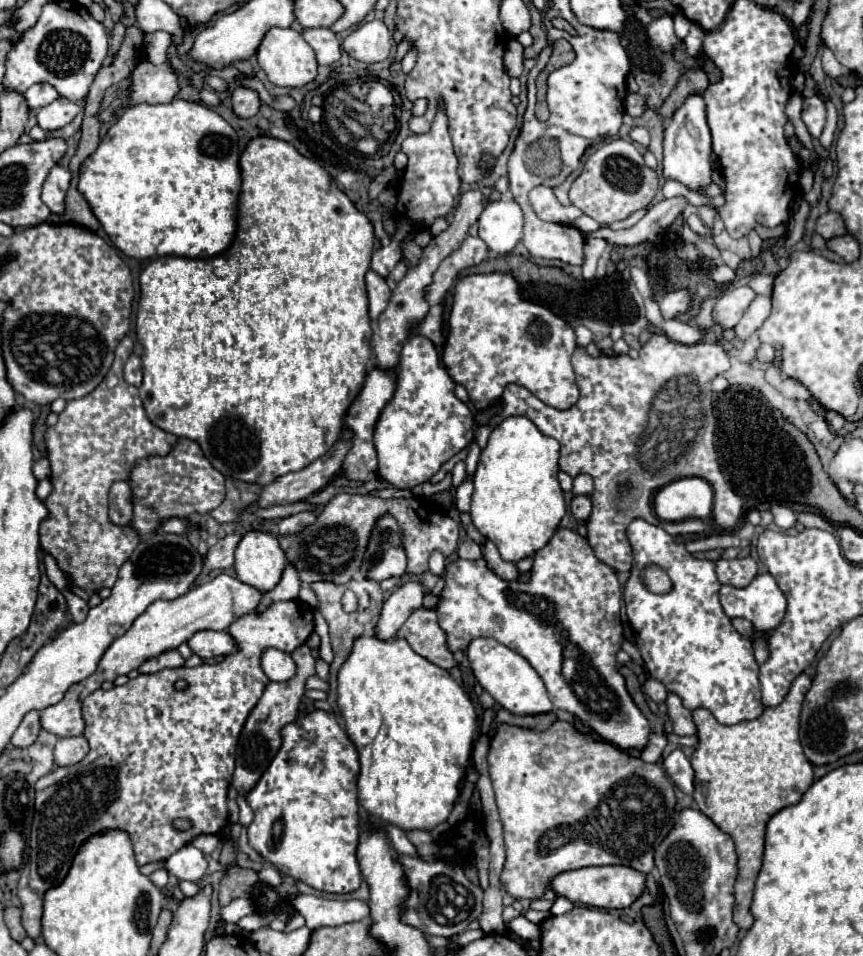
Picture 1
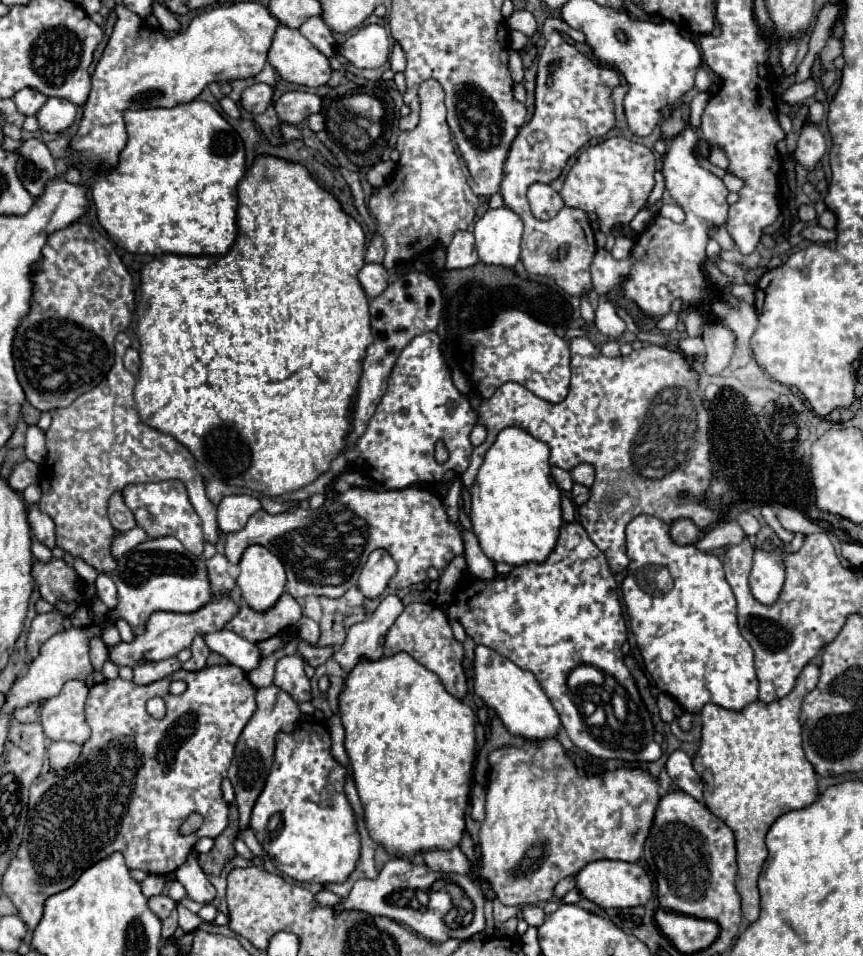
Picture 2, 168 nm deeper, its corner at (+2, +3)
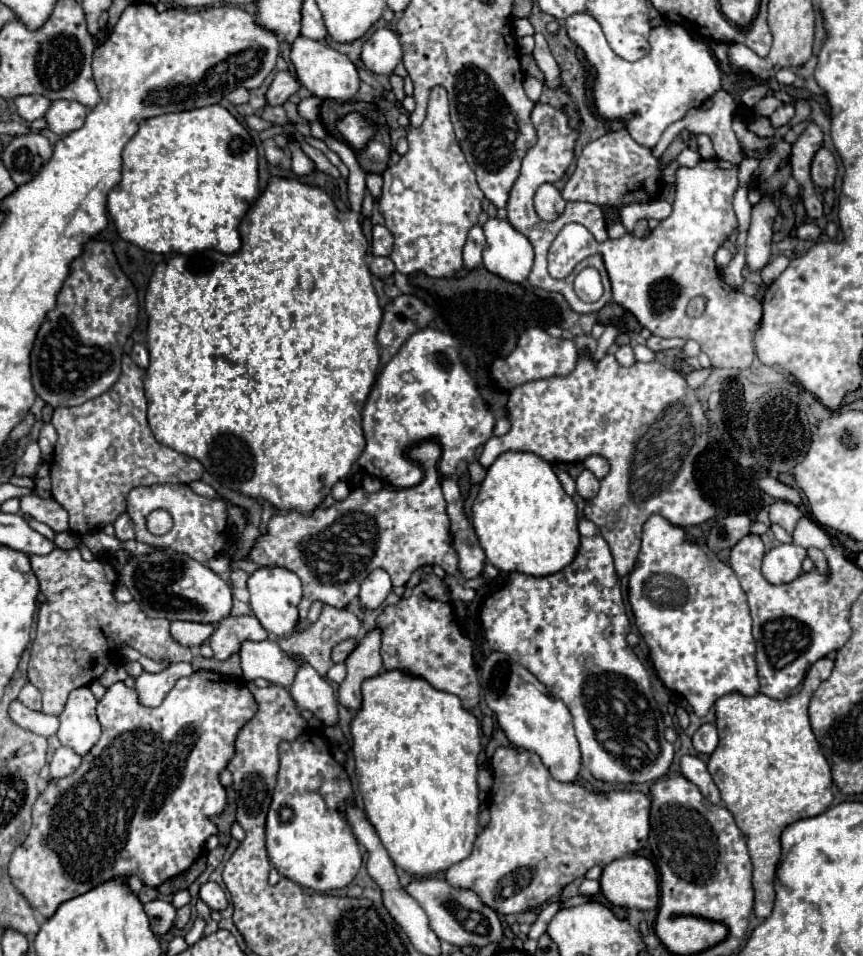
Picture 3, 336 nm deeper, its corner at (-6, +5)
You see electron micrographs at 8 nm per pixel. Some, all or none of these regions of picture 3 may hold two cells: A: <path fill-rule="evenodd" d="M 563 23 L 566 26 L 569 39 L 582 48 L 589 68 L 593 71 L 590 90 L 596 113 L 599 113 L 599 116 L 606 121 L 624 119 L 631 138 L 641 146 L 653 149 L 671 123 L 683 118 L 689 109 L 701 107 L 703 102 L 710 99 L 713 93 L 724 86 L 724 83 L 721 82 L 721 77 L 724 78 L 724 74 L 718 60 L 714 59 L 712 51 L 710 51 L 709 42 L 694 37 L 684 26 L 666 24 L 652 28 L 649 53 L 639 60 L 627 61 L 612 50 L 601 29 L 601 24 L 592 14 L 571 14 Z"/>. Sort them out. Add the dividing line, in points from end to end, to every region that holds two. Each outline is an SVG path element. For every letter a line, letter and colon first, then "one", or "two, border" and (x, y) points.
A: one

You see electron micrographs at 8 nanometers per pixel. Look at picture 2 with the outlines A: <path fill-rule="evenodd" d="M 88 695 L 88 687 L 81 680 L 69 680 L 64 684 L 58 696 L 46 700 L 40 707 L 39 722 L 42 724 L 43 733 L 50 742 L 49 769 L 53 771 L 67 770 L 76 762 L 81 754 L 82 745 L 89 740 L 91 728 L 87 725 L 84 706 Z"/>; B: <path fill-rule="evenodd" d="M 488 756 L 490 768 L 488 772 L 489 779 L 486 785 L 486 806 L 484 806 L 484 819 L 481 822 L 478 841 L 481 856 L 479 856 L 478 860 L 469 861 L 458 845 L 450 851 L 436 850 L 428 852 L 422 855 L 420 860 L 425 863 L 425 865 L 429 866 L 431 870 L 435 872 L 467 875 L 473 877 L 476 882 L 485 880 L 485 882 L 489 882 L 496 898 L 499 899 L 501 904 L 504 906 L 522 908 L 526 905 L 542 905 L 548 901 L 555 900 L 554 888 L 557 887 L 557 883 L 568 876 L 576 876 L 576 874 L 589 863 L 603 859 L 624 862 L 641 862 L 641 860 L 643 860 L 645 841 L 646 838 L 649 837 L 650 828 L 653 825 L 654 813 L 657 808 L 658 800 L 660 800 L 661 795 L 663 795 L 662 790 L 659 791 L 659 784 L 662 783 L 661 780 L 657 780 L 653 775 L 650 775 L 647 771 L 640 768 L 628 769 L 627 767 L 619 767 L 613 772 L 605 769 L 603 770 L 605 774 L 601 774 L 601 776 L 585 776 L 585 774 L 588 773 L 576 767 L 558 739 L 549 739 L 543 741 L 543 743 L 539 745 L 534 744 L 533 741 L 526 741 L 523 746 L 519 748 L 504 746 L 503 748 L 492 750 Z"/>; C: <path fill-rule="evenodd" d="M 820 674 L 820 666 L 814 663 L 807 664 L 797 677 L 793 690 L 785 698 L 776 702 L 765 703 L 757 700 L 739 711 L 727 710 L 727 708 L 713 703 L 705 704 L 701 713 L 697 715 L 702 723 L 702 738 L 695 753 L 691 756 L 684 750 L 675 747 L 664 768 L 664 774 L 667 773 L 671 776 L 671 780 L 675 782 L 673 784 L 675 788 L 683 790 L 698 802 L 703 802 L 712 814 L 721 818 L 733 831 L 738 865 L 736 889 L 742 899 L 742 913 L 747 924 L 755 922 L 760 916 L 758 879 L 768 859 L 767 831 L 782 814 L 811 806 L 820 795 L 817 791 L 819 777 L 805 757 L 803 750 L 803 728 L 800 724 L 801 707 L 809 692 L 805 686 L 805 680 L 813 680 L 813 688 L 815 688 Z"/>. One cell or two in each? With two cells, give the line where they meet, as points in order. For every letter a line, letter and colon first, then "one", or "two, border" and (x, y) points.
A: two, border (50, 742), (52, 740), (63, 740), (81, 745)
B: one
C: two, border (692, 756), (692, 766), (703, 783), (703, 801)

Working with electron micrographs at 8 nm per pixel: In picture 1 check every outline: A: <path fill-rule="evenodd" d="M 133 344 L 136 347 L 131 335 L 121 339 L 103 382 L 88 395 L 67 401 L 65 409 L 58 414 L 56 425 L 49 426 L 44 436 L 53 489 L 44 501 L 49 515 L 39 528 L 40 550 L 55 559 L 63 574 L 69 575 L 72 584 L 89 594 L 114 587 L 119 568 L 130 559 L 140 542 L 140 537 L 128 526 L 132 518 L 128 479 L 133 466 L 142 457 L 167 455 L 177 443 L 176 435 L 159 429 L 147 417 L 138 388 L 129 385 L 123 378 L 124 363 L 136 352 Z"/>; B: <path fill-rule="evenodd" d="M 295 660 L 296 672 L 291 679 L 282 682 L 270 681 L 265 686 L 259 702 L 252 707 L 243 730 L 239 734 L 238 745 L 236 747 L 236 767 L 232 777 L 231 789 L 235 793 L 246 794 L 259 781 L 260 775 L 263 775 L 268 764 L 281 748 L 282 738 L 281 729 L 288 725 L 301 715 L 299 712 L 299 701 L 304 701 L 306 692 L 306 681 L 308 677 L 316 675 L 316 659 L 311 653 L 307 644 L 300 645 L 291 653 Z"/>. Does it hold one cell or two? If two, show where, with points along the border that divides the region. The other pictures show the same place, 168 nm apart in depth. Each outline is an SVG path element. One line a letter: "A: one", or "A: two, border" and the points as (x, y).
A: two, border (127, 482), (116, 480), (109, 487), (107, 495), (108, 518), (117, 525), (127, 526)
B: one

